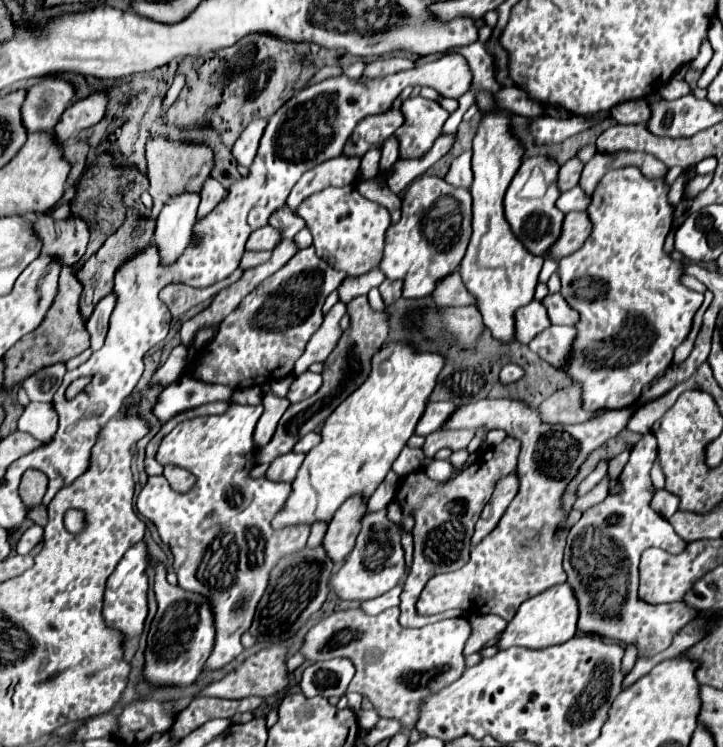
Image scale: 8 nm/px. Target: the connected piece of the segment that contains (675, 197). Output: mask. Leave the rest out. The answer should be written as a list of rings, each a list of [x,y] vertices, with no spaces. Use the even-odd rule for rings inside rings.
[[[695,167],[690,169],[690,171],[683,171],[675,180],[675,182],[670,186],[670,190],[668,193],[668,201],[674,207],[677,207],[677,205],[682,200],[685,184],[695,175],[696,175]]]

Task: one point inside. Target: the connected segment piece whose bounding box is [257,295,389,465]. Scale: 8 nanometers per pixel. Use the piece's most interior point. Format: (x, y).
(347, 367)

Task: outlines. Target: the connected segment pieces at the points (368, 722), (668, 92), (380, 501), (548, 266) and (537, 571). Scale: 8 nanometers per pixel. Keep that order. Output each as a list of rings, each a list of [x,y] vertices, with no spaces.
[[[371,709],[371,711],[357,711],[357,721],[359,721],[361,729],[369,731],[379,721],[379,715],[377,715],[375,709]]]
[[[671,79],[669,83],[665,83],[663,87],[659,87],[659,91],[657,91],[663,99],[667,99],[667,101],[671,101],[671,99],[679,99],[679,97],[683,97],[683,95],[687,95],[687,93],[691,93],[689,91],[689,85],[685,83],[685,81],[679,81],[679,79]]]
[[[390,470],[383,482],[378,486],[367,503],[369,512],[377,512],[384,509],[394,499],[400,477]]]
[[[545,259],[542,269],[540,271],[538,281],[542,283],[547,283],[550,276],[556,272],[558,269],[558,262],[553,259]]]
[[[481,399],[457,407],[451,419],[445,421],[445,429],[502,429],[521,441],[521,465],[517,465],[519,491],[491,535],[471,551],[471,559],[465,567],[429,579],[417,601],[417,611],[421,615],[435,615],[461,607],[475,615],[495,613],[505,621],[511,621],[523,601],[563,583],[567,575],[561,561],[569,531],[563,527],[567,519],[567,511],[563,509],[565,489],[583,461],[607,439],[619,435],[627,427],[635,409],[637,407],[633,405],[619,411],[605,411],[601,417],[587,423],[563,425],[543,423],[535,407],[515,399]]]

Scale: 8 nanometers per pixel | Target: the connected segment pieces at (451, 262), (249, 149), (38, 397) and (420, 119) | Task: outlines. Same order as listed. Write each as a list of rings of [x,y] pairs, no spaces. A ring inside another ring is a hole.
[[[417,177],[403,195],[401,219],[387,229],[385,257],[381,271],[387,279],[403,281],[403,297],[423,299],[435,283],[457,271],[471,237],[471,193],[465,187],[451,187],[441,177]]]
[[[253,119],[253,121],[243,129],[243,133],[239,135],[239,139],[235,141],[235,145],[233,145],[231,151],[233,151],[233,155],[235,155],[235,159],[237,159],[239,165],[249,167],[249,165],[253,163],[253,157],[255,157],[255,153],[257,153],[259,139],[261,139],[261,135],[263,135],[263,131],[265,131],[265,125],[267,125],[265,119]]]
[[[55,363],[51,367],[43,367],[43,371],[37,371],[35,375],[27,377],[27,381],[23,381],[21,387],[27,391],[29,401],[51,403],[55,391],[59,389],[63,375],[65,375],[65,365]]]
[[[411,97],[403,103],[405,123],[395,131],[399,141],[399,159],[423,157],[441,135],[449,113],[435,101]]]

